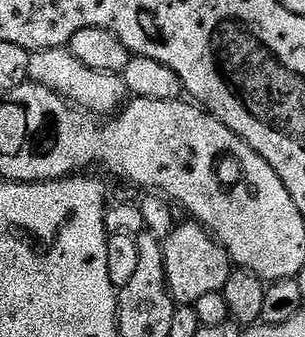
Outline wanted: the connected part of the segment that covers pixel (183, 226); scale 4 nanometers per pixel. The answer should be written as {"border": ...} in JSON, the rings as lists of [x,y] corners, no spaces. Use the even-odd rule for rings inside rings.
{"border":[[[188,221],[178,224],[167,239],[162,240],[165,257],[165,277],[169,293],[176,304],[194,305],[201,297],[225,289],[233,264],[229,253],[212,236],[202,223]]]}

